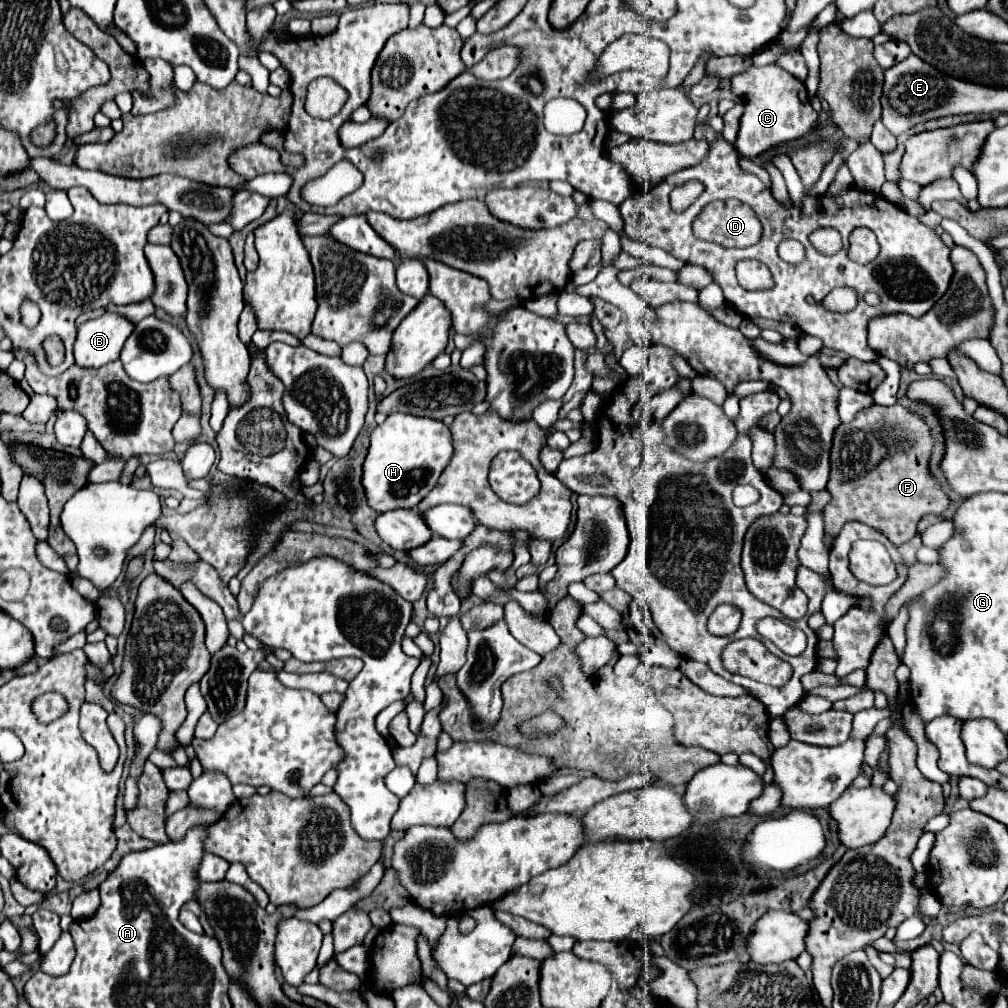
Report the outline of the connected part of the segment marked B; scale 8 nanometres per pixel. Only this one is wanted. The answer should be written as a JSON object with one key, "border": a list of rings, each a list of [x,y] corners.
{"border":[[[104,313],[102,317],[86,321],[80,325],[74,343],[76,363],[82,367],[102,367],[116,361],[132,329],[134,325],[118,313]]]}

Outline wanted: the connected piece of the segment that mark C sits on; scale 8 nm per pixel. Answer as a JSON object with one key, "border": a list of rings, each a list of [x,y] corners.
{"border":[[[752,65],[746,73],[734,75],[732,93],[744,103],[736,149],[746,159],[754,159],[782,143],[798,141],[818,127],[818,113],[810,105],[806,85],[778,65]]]}

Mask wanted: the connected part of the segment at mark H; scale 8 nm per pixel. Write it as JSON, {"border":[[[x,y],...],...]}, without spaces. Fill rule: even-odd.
{"border":[[[392,413],[370,437],[370,451],[364,461],[364,489],[372,509],[384,513],[392,509],[416,507],[436,485],[454,455],[450,427],[428,417]]]}

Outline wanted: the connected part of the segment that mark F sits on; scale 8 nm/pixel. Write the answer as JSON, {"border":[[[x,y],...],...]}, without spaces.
{"border":[[[900,403],[892,405],[892,407],[880,407],[880,405],[872,405],[864,411],[858,413],[858,417],[848,423],[848,425],[840,425],[834,433],[834,445],[832,445],[832,453],[830,453],[830,463],[832,463],[832,473],[830,473],[830,481],[828,481],[828,491],[832,493],[832,501],[824,507],[824,523],[826,523],[826,533],[830,535],[838,535],[842,525],[848,523],[848,521],[866,521],[866,525],[872,525],[874,529],[882,531],[894,545],[902,545],[906,541],[910,541],[914,535],[916,535],[916,525],[918,521],[928,515],[928,513],[944,513],[950,505],[950,497],[942,491],[940,483],[930,475],[930,455],[932,455],[932,449],[934,449],[934,437],[930,433],[930,427],[924,423],[924,419],[916,413],[912,413],[910,409],[902,407]]]}

